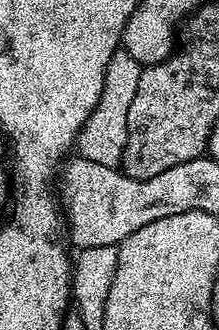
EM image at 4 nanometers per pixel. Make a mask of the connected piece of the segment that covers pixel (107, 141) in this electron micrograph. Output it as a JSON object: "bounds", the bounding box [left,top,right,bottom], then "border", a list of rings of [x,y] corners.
{"bounds":[77,49,144,167],"border":[[[122,49],[113,53],[109,69],[105,71],[105,85],[101,91],[101,101],[89,113],[89,121],[79,130],[77,151],[97,165],[119,167],[123,162],[123,150],[129,134],[129,105],[133,105],[133,96],[137,94],[137,81],[141,81],[144,64],[138,63],[129,52]]]}

